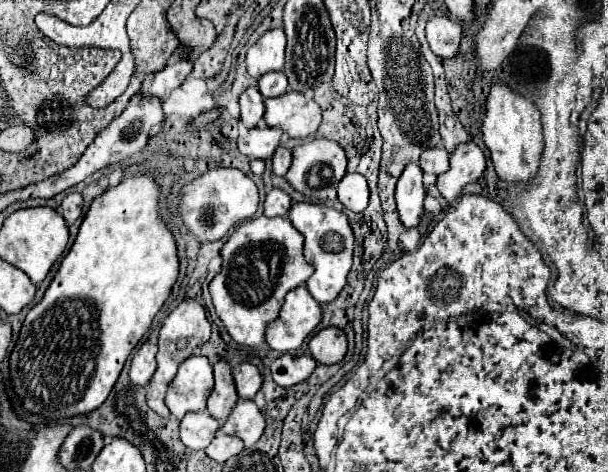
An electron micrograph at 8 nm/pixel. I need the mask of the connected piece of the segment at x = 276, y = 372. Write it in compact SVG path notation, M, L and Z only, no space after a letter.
M285 353L271 363L271 375L277 385L291 387L305 381L313 373L315 365L317 365L315 359L307 353L301 353L301 355Z

